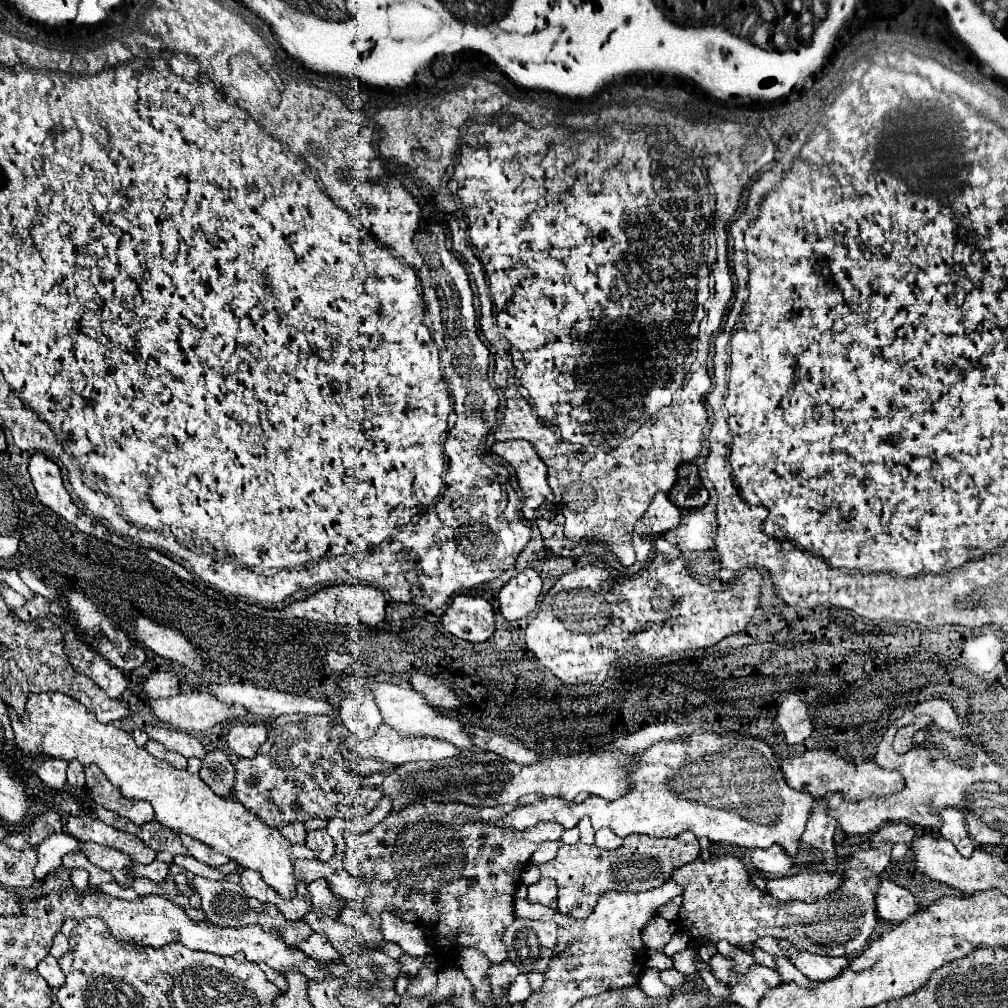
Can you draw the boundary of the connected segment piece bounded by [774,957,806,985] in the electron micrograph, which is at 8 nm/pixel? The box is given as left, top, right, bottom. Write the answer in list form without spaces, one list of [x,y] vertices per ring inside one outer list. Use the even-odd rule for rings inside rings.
[[[774,957],[774,961],[776,961],[776,973],[780,975],[782,983],[794,981],[798,985],[806,985],[806,977],[786,957]]]

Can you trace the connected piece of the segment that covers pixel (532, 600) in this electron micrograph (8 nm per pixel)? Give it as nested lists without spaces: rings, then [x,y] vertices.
[[[524,569],[512,577],[500,591],[502,615],[506,621],[518,621],[528,617],[536,605],[542,591],[542,579],[534,569]]]

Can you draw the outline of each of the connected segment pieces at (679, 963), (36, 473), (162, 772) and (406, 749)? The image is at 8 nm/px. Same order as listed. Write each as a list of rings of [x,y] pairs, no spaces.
[[[684,949],[676,955],[672,955],[672,961],[674,961],[674,969],[684,973],[684,975],[690,975],[690,973],[696,973],[696,967],[694,967],[694,961],[698,959],[698,953],[694,949]]]
[[[36,453],[30,459],[28,473],[32,477],[38,499],[46,507],[60,514],[68,523],[76,525],[79,530],[95,537],[104,537],[106,527],[99,521],[94,521],[93,527],[92,519],[89,516],[86,517],[72,502],[68,491],[64,489],[60,467],[54,461],[44,457],[42,453]]]
[[[30,695],[24,715],[20,717],[8,707],[8,717],[16,735],[16,747],[26,755],[60,757],[64,761],[78,759],[82,767],[96,765],[124,797],[148,801],[154,807],[154,817],[160,825],[178,825],[180,833],[188,833],[190,837],[212,845],[218,853],[232,857],[238,865],[258,871],[284,899],[296,895],[292,861],[316,857],[306,845],[290,843],[278,829],[264,825],[238,801],[224,801],[196,773],[156,761],[146,749],[134,743],[132,735],[116,725],[100,723],[92,711],[80,705],[80,701],[68,695]]]
[[[382,723],[374,737],[368,741],[358,743],[356,751],[362,757],[378,757],[392,765],[400,765],[406,761],[440,761],[448,757],[456,757],[460,751],[432,737],[418,737],[418,739],[404,739],[392,729],[390,725]]]

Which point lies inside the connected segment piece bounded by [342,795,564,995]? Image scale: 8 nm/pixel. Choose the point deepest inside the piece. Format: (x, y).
(462, 881)

